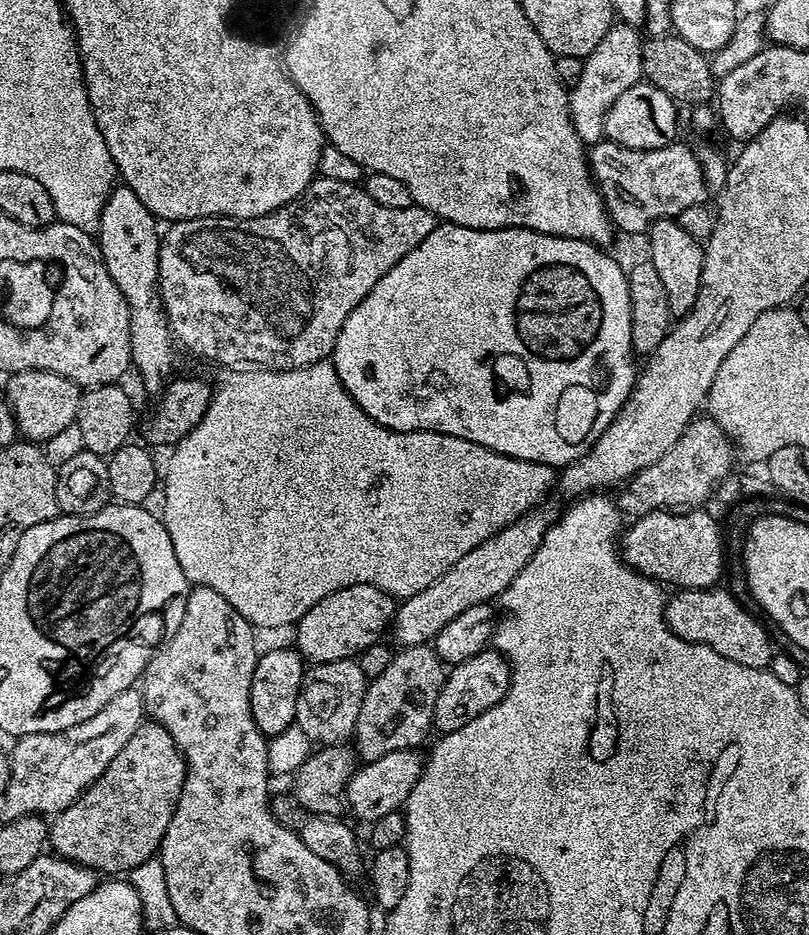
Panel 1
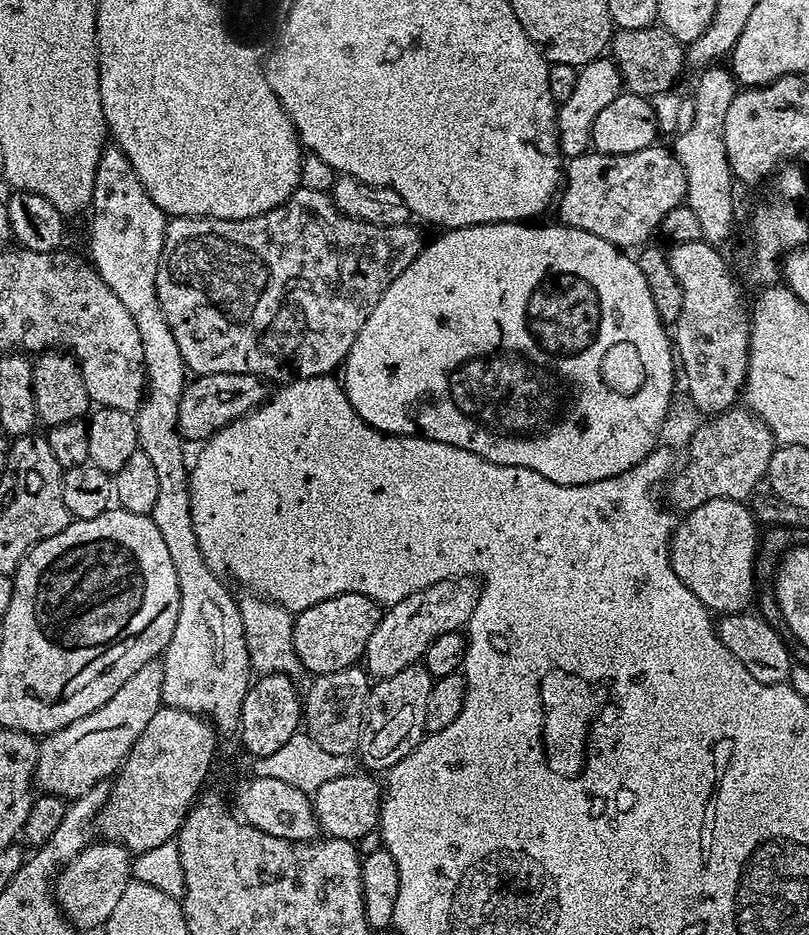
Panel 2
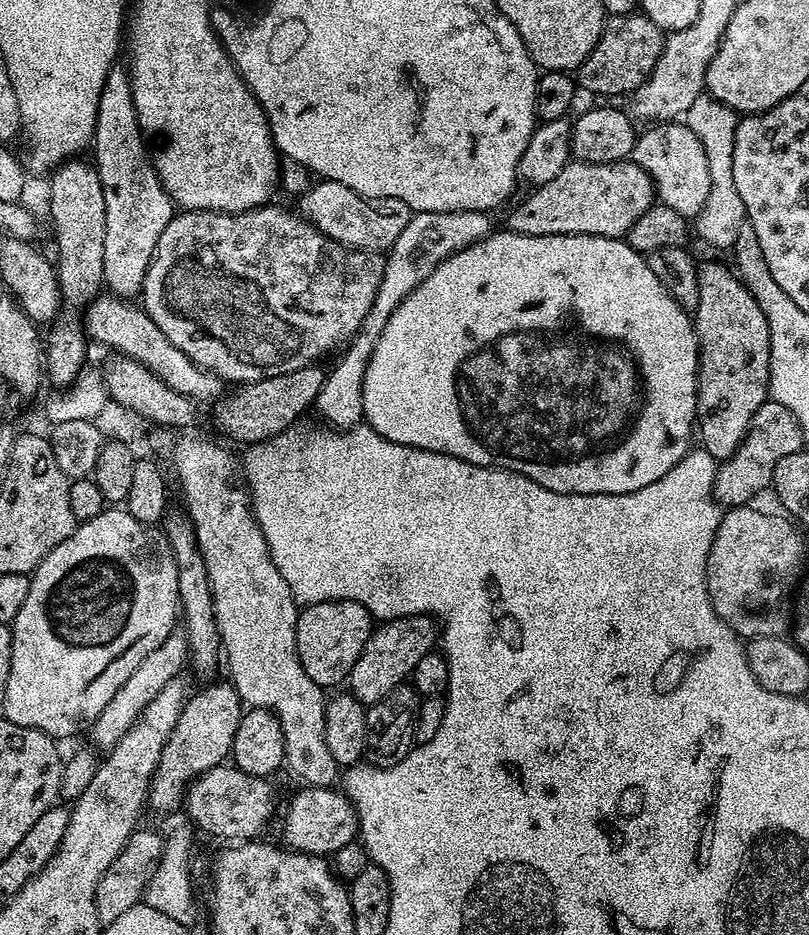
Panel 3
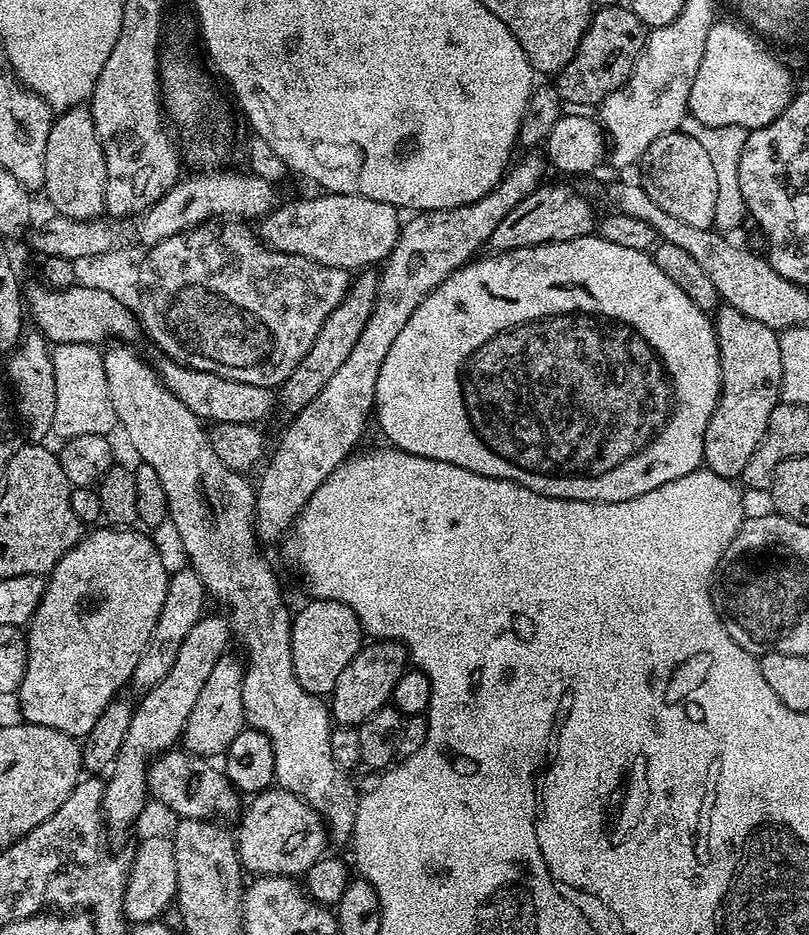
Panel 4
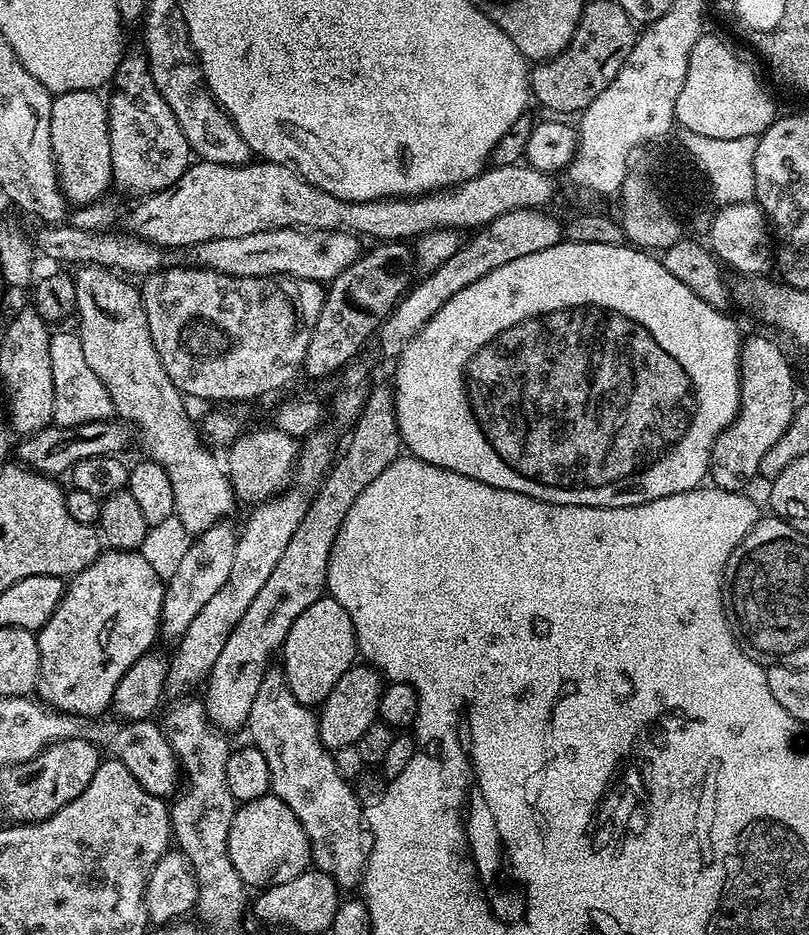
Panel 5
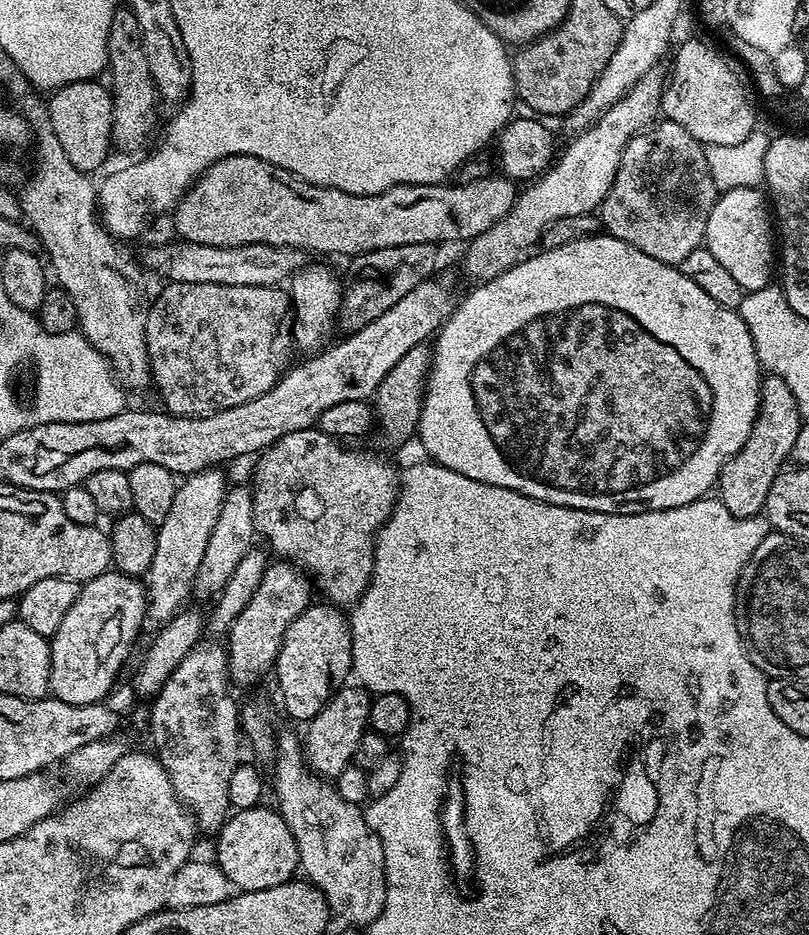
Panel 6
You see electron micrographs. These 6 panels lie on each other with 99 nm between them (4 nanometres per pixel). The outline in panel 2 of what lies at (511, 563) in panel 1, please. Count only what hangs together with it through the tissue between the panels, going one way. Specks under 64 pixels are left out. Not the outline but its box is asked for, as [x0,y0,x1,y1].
[362,576,481,680]

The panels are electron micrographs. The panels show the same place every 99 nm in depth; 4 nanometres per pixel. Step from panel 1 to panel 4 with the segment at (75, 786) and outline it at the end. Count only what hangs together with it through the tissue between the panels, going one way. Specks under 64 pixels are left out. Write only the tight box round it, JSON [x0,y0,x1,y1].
[131,566,206,690]

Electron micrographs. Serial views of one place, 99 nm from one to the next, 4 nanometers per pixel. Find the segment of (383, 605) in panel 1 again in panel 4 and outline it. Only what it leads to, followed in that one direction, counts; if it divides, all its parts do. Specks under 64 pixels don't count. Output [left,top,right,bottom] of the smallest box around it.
[292,598,366,698]

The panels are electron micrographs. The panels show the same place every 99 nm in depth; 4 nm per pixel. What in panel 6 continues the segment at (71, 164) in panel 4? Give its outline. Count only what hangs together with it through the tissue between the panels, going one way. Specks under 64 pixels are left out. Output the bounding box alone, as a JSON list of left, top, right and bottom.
[47,79,112,173]

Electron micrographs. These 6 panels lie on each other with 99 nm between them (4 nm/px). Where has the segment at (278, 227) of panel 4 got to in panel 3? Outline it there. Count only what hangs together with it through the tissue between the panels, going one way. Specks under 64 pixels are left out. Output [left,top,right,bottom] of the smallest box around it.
[299,180,414,253]

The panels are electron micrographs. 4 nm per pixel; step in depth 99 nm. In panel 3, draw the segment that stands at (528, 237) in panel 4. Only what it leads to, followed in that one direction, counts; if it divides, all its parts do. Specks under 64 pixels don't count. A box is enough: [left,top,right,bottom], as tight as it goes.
[507,159,654,240]

